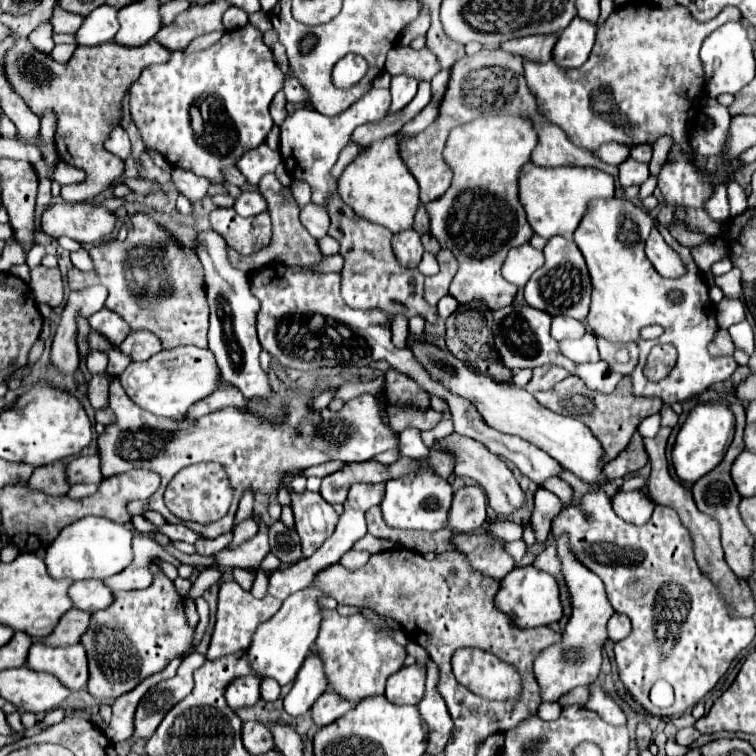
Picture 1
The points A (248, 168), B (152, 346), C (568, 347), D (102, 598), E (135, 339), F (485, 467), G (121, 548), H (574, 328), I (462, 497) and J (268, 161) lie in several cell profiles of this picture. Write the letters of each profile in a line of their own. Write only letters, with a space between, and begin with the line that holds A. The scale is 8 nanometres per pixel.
A J
B E
C
D
F
G
H
I

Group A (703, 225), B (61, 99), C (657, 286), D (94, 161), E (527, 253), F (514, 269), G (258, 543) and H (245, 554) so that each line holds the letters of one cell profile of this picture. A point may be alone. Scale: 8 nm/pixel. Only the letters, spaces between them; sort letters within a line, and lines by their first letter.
A
B D
C
E F
G H

